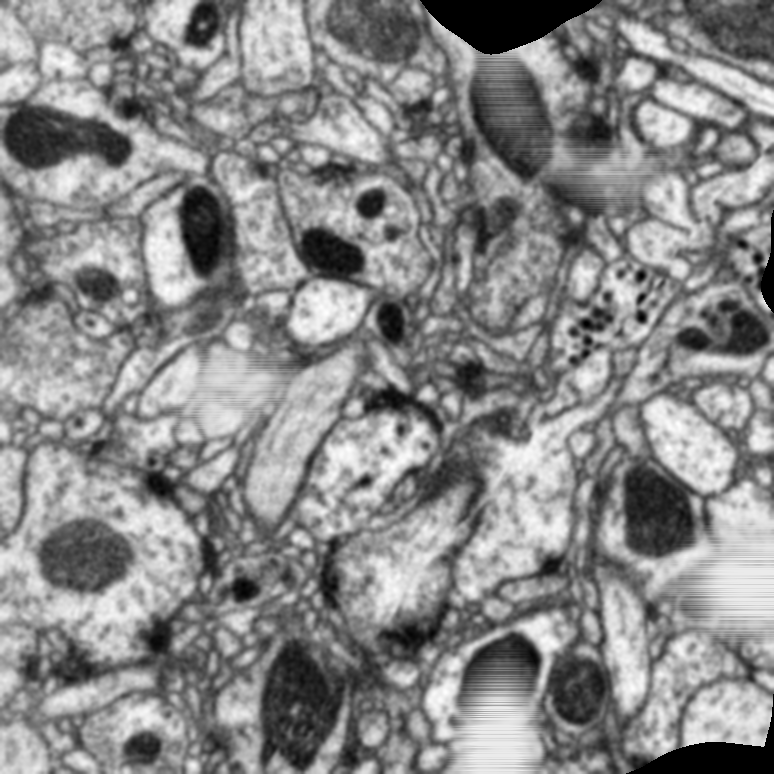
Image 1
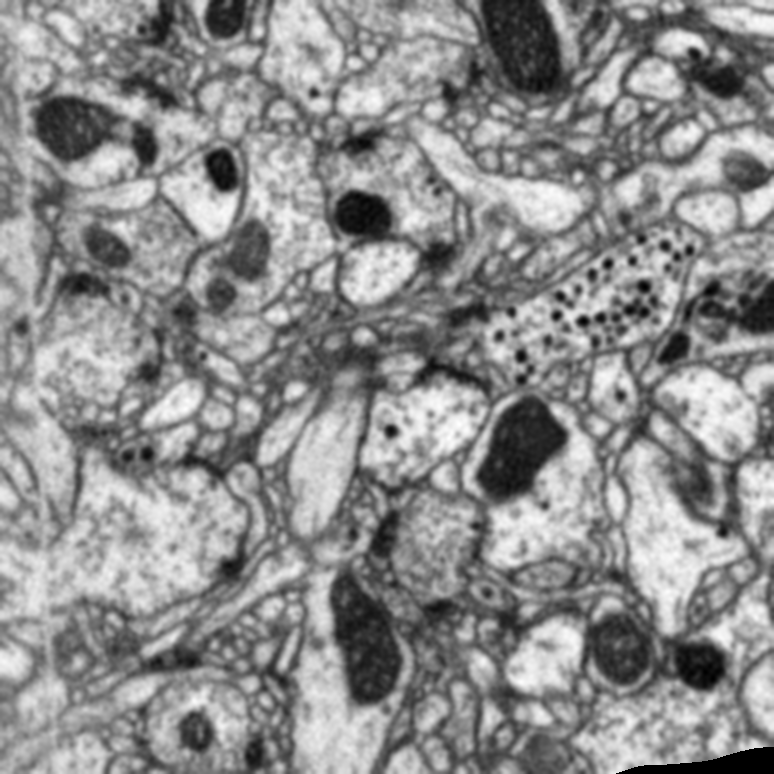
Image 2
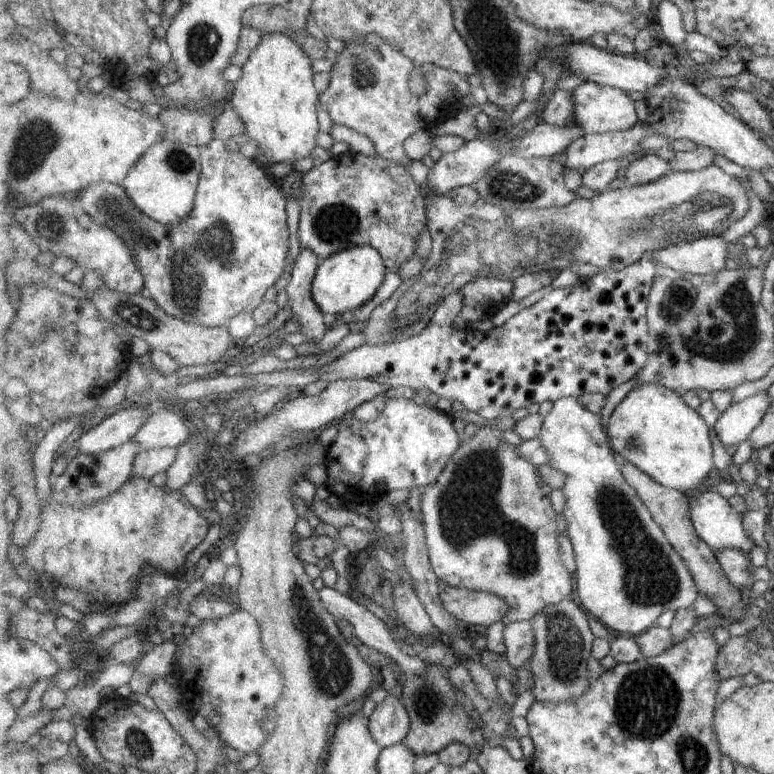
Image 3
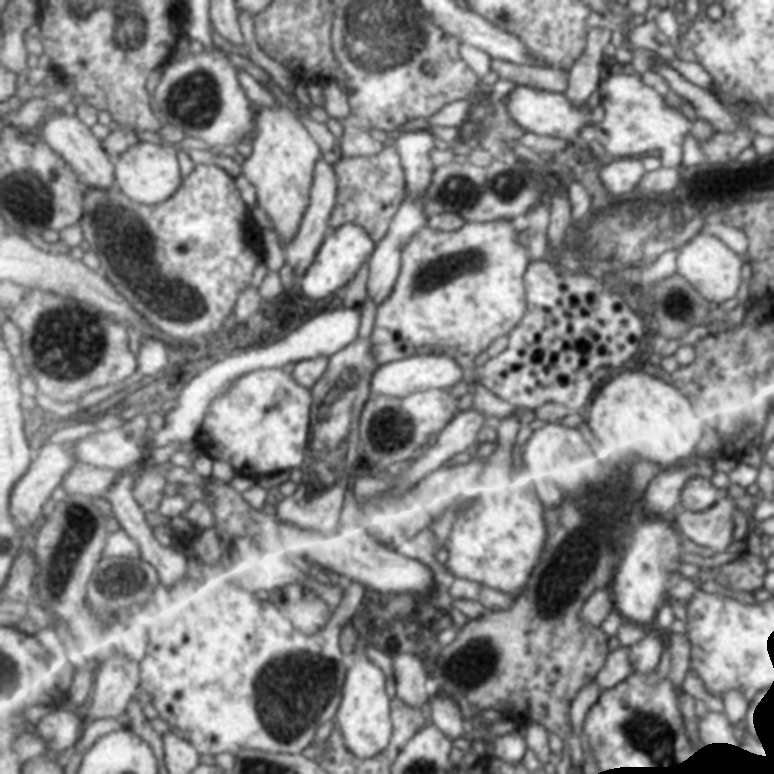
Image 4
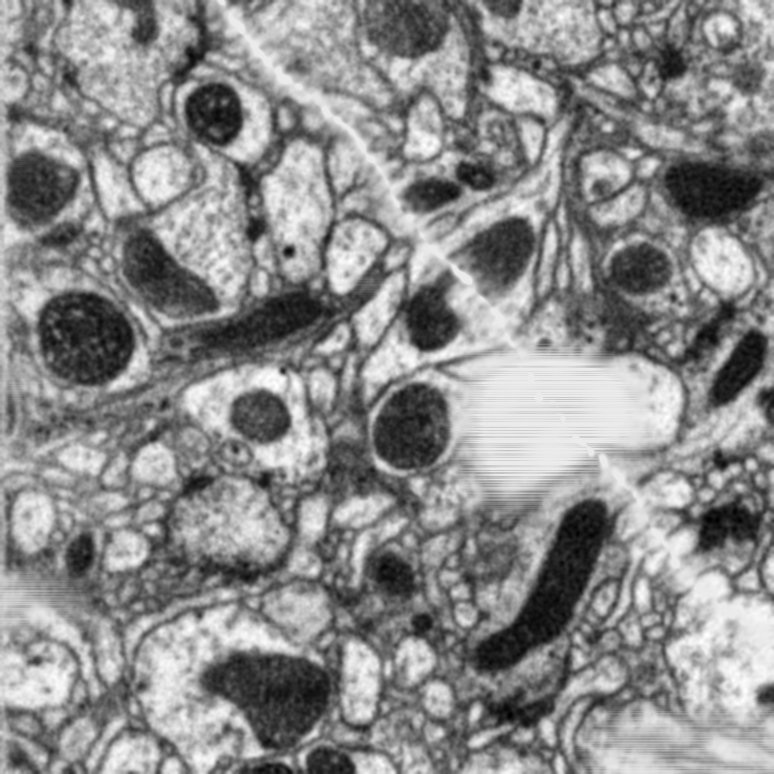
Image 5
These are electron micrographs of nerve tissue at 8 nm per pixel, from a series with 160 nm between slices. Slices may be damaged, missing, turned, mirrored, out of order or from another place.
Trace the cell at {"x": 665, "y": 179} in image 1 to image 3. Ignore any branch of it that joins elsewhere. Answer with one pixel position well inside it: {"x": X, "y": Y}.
{"x": 648, "y": 169}

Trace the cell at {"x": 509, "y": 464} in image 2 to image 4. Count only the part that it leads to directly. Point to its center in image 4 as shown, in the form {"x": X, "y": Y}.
{"x": 499, "y": 542}

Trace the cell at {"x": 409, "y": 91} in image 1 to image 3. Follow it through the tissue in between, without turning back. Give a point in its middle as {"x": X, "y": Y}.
{"x": 368, "y": 92}

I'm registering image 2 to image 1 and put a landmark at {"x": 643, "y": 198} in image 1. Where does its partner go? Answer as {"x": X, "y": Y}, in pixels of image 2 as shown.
{"x": 677, "y": 154}

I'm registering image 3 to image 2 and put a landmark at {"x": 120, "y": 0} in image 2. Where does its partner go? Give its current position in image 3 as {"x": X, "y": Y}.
{"x": 102, "y": 5}

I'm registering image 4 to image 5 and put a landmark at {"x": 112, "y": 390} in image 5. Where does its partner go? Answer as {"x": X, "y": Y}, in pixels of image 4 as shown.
{"x": 101, "y": 389}

